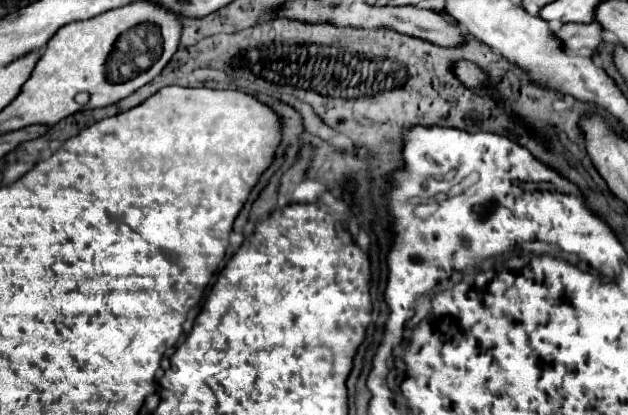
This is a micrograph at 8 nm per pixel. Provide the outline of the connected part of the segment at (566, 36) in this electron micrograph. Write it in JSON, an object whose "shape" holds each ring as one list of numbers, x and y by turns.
{"shape":[[592,22,592,24,564,24,556,34,560,36,560,40,564,42,564,46,568,50,574,50,574,52,588,50,588,52,592,52,602,44,604,28,598,22]]}

